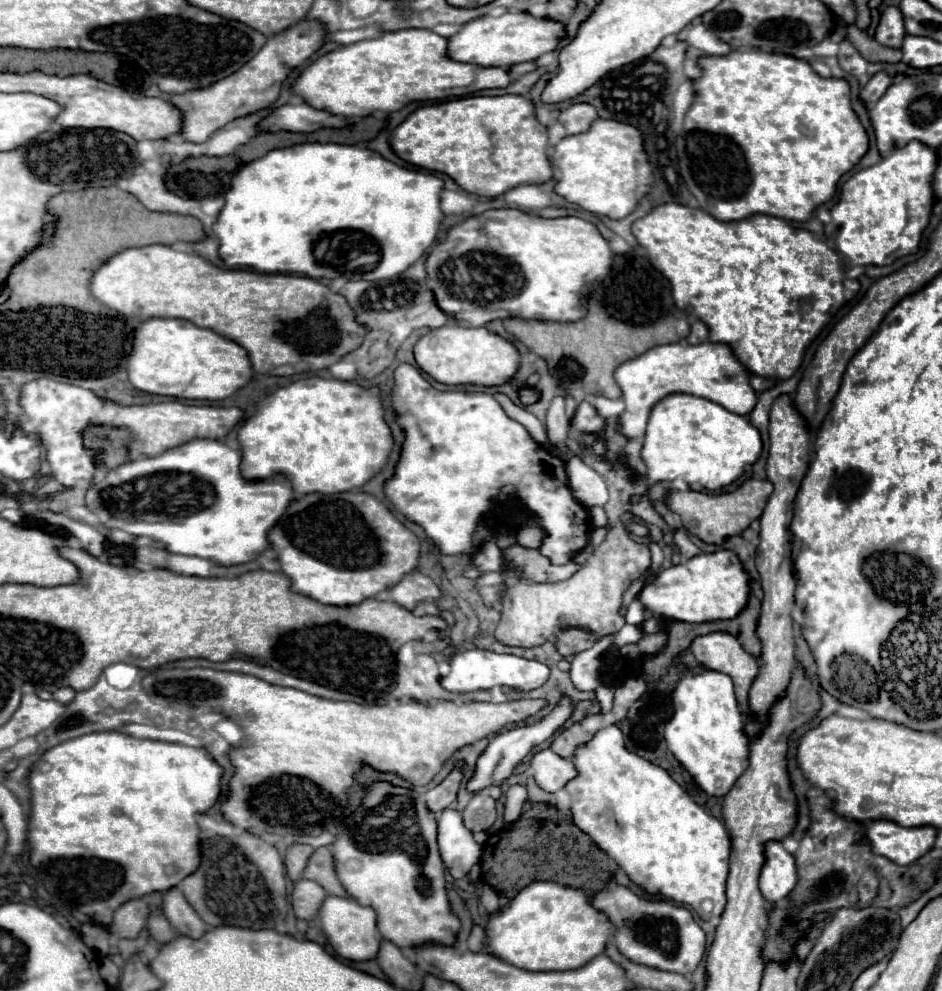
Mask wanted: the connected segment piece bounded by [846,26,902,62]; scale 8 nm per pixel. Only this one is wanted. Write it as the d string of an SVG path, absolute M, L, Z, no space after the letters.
M848 26L848 40L854 44L854 48L868 60L868 62L900 62L902 60L902 50L898 48L888 48L878 44L868 30Z

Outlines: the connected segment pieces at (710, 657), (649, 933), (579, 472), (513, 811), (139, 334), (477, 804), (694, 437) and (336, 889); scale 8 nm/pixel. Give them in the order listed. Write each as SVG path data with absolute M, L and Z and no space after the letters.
M726 632L698 636L694 638L690 650L704 668L728 674L734 682L740 708L748 708L748 688L752 686L752 680L756 680L756 672L760 672L758 660L750 656L732 634Z
M616 888L612 892L600 892L594 896L594 906L602 910L616 926L614 944L632 962L652 966L666 972L692 974L706 952L704 930L698 928L690 910L664 900L638 898L628 888Z
M574 456L566 462L566 474L570 480L570 488L574 496L584 504L584 506L604 506L608 498L608 488L604 480L580 458Z
M510 786L506 792L506 812L504 812L504 826L506 828L508 828L508 824L514 824L520 818L524 802L526 802L526 788L524 786Z
M152 318L136 330L128 378L142 392L214 402L232 396L252 380L252 362L240 344L208 328L198 328L188 320Z
M474 794L468 806L462 812L464 826L470 832L484 832L488 830L496 820L496 802L488 794Z
M670 394L652 408L642 448L650 482L682 478L706 490L720 490L736 482L746 466L752 466L760 454L760 432L744 416L690 394Z
M318 848L312 854L312 858L304 870L304 878L318 882L332 896L348 898L348 892L344 892L344 886L340 884L340 880L336 876L336 860L332 860L332 852L328 848Z

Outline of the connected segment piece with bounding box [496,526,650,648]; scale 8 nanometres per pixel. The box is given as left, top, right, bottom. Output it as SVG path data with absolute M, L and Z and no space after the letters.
M622 526L610 528L606 540L600 546L588 544L584 550L580 550L574 556L576 562L582 564L582 568L570 576L564 582L556 584L524 584L520 582L520 576L514 571L501 571L503 578L506 578L506 590L504 590L504 600L502 600L502 620L496 628L496 640L506 644L506 646L520 646L520 648L532 648L538 646L542 640L542 634L546 626L558 626L566 618L576 618L582 628L590 628L592 634L610 634L618 632L626 620L622 616L622 594L626 588L638 580L648 568L650 568L650 550L644 544L632 542Z

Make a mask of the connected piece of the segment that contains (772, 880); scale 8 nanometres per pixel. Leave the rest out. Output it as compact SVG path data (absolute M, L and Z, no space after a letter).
M768 842L766 846L766 864L760 874L760 890L762 896L776 904L784 900L798 880L796 860L790 852L784 850L780 842Z

